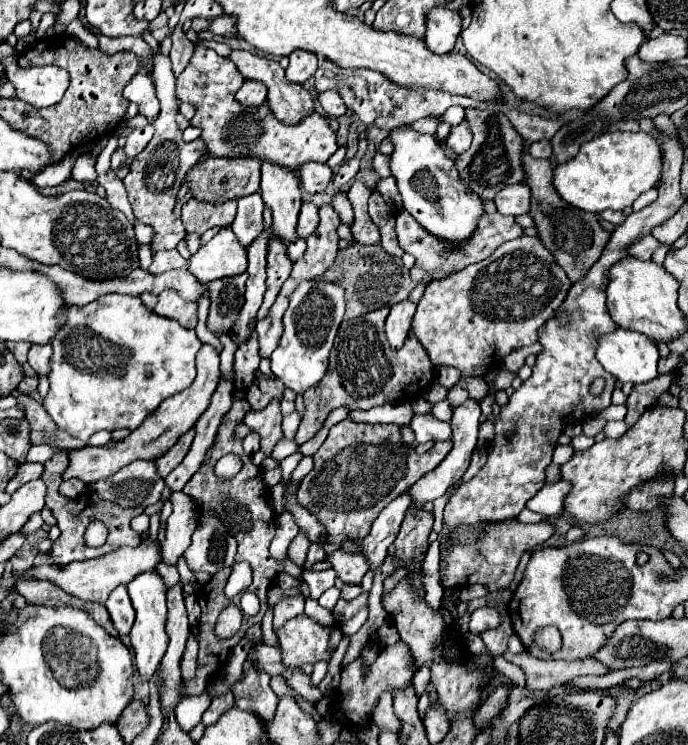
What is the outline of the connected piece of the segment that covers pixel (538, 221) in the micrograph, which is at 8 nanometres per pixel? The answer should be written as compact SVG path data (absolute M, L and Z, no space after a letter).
M525 148L523 160L525 160L525 172L529 176L527 184L533 192L531 216L535 218L535 226L539 228L539 238L545 244L545 248L555 256L557 264L565 270L569 280L575 284L599 260L611 234L599 226L597 214L581 212L581 210L573 208L571 204L565 204L565 200L561 200L561 196L557 196L553 182L551 182L551 176L553 176L551 160L535 160L529 156L527 148Z

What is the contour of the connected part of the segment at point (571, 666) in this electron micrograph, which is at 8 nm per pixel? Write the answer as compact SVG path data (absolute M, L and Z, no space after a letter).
M505 652L503 658L507 662L517 664L527 678L527 688L529 690L549 690L557 686L567 686L573 678L577 676L601 676L609 672L609 668L597 660L577 660L577 662L565 662L565 660L539 660L533 658L531 654L511 654Z

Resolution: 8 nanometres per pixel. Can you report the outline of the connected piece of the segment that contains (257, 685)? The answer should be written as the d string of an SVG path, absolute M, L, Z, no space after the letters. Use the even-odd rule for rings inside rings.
M245 660L245 664L243 664L243 678L239 682L235 682L231 686L231 690L233 690L235 702L239 702L243 698L251 700L253 712L265 724L269 724L273 720L277 704L279 704L279 698L273 694L271 686L269 686L269 676L265 676L263 672L259 674L255 662Z

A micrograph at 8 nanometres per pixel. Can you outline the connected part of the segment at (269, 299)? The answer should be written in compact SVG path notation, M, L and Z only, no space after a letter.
M275 234L269 236L269 244L267 244L267 292L265 292L265 300L263 306L257 313L257 320L262 320L267 316L269 308L273 306L283 282L289 278L293 262L287 256L287 244L283 240L279 240Z

